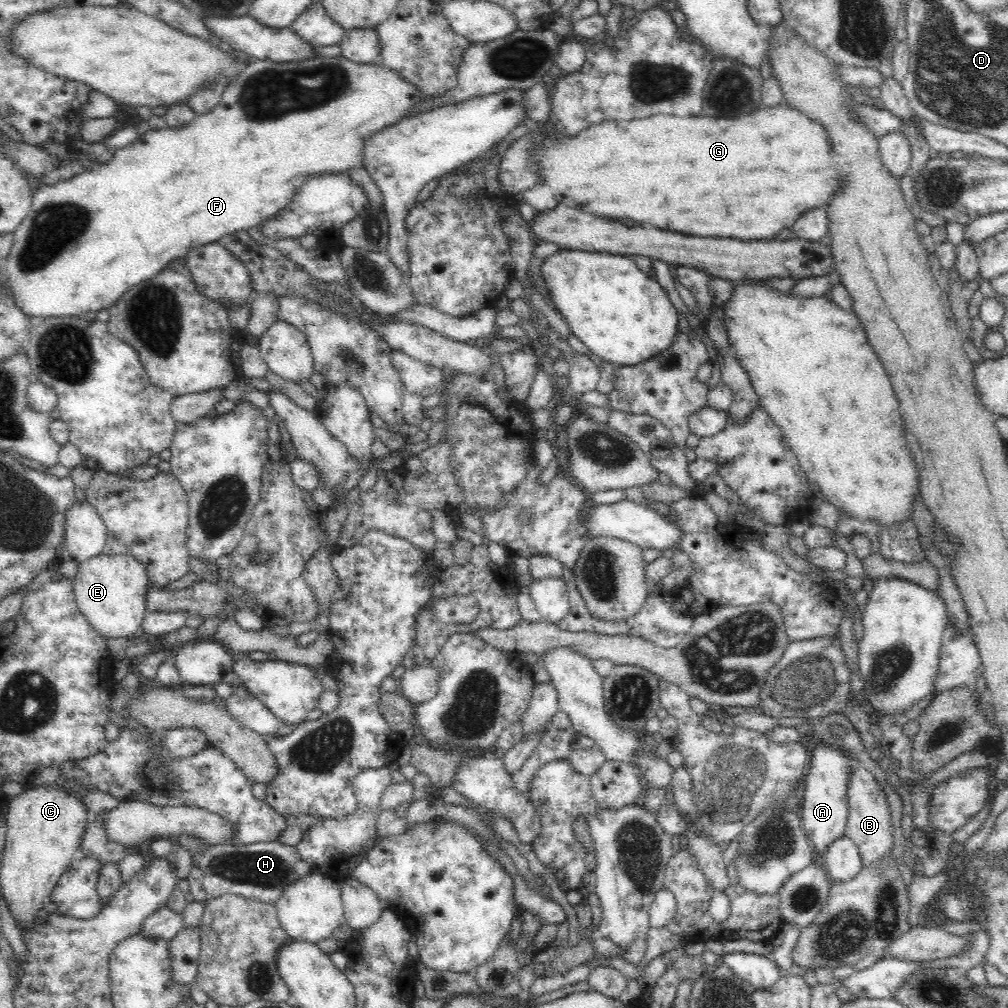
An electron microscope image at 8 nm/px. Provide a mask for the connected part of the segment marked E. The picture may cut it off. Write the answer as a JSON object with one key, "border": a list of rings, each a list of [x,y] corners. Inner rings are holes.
{"border":[[[126,554],[106,555],[89,558],[79,563],[73,577],[73,593],[78,609],[88,619],[88,623],[100,635],[109,638],[127,637],[143,626],[146,610],[146,592],[148,592],[148,573],[146,565],[136,557]]]}

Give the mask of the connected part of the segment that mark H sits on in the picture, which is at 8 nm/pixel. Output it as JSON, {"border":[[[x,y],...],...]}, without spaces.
{"border":[[[279,842],[210,845],[204,854],[192,858],[187,880],[190,884],[189,892],[202,905],[226,893],[275,904],[286,886],[310,872],[310,867],[298,855],[295,846]]]}

